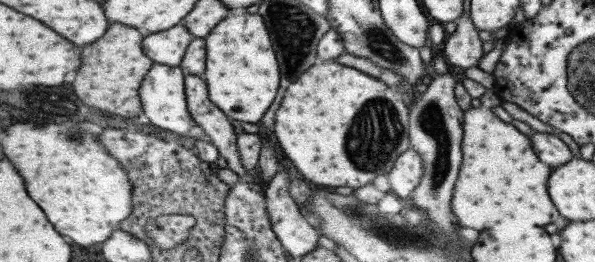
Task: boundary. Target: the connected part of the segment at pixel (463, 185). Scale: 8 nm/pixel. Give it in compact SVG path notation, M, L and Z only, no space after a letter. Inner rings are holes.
M485 106L471 107L464 111L464 132L465 164L461 168L461 180L457 182L457 192L453 200L453 210L463 226L489 232L501 244L511 244L531 228L537 226L544 230L544 226L559 220L560 212L551 202L547 188L551 166L539 160L539 156L531 146L531 140L523 132L519 132L513 124L501 120L491 108Z

